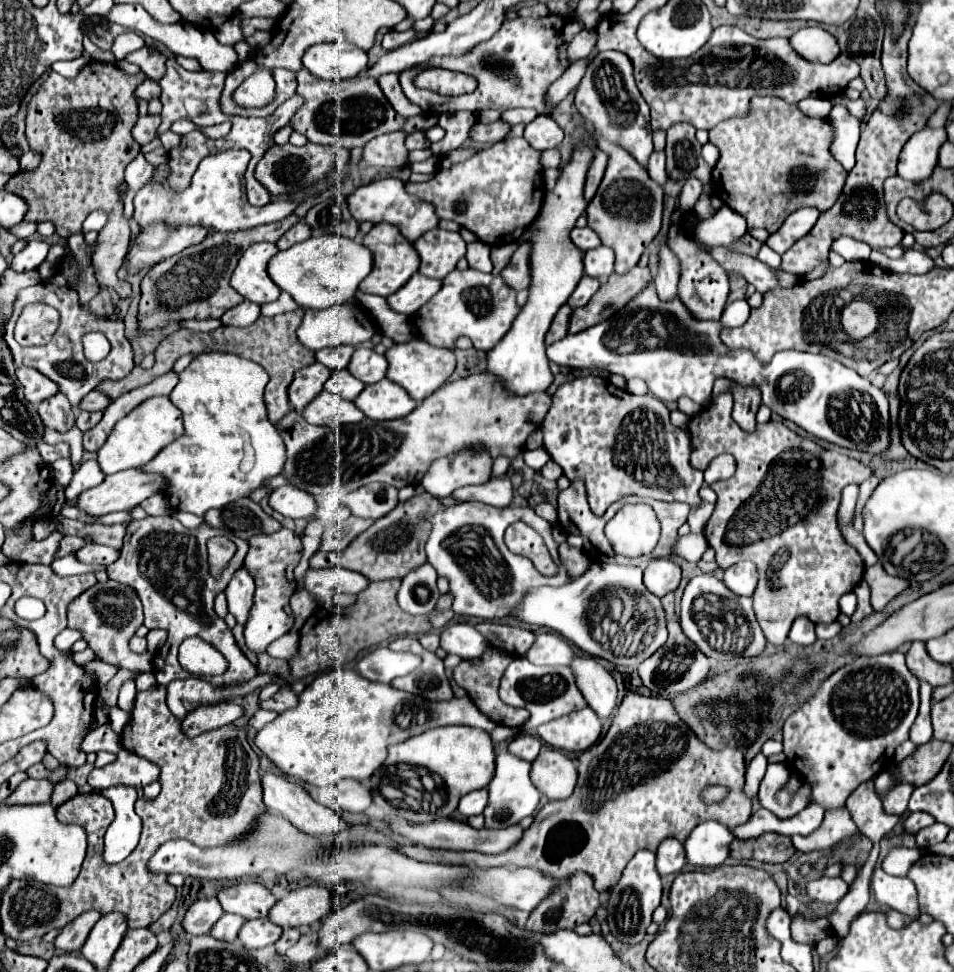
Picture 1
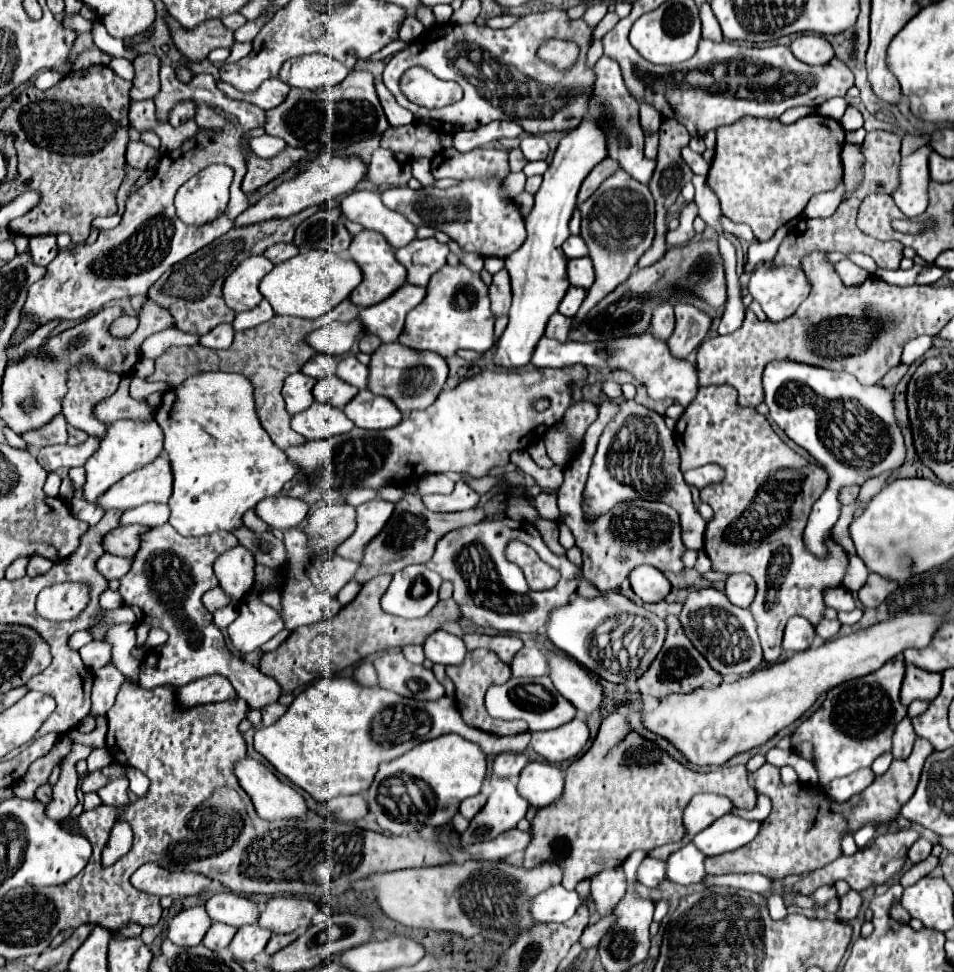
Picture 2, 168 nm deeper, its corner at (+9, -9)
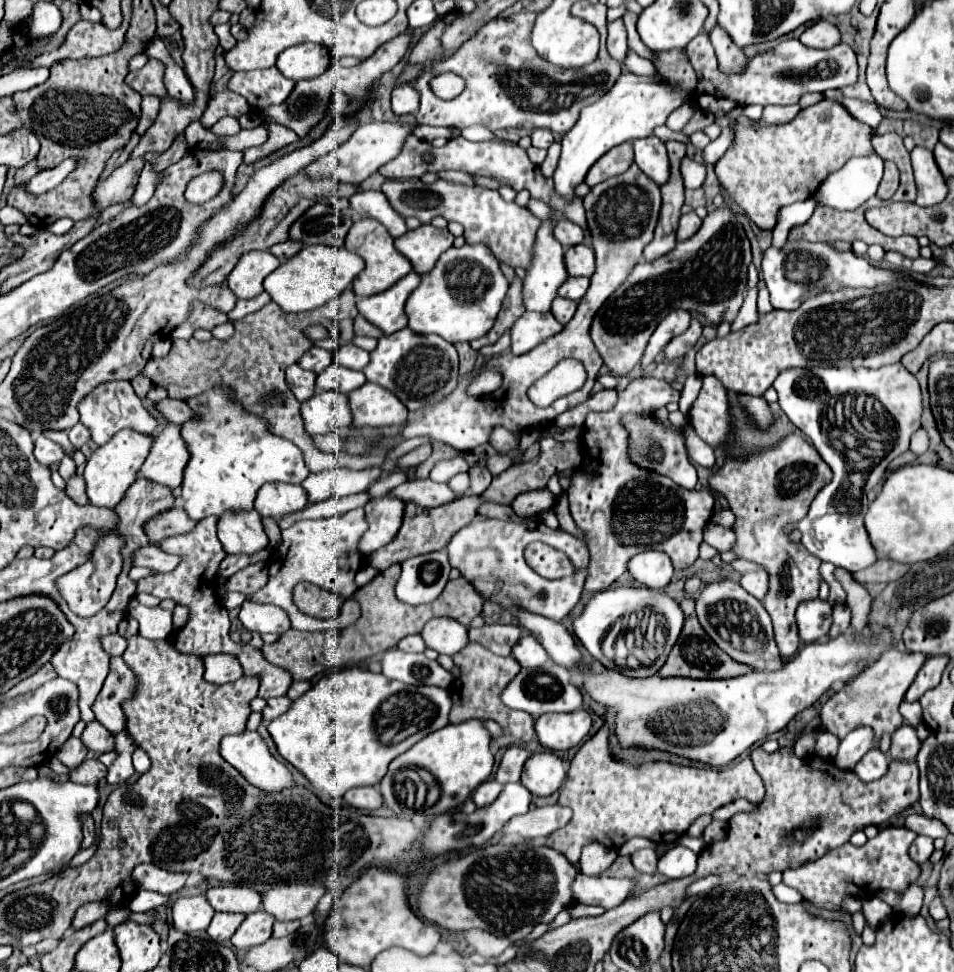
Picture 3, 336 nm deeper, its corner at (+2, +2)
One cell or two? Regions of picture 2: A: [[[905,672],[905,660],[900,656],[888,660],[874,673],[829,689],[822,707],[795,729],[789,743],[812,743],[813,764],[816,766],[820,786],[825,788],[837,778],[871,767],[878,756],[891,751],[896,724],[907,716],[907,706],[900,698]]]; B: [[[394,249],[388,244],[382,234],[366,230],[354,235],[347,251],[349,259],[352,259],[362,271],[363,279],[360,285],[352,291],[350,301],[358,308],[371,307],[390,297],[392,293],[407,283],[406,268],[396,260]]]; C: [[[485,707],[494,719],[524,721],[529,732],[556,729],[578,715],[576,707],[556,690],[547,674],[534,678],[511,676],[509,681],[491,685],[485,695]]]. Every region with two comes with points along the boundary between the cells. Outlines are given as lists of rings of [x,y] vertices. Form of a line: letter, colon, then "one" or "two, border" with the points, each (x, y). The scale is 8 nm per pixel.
A: one
B: one
C: one

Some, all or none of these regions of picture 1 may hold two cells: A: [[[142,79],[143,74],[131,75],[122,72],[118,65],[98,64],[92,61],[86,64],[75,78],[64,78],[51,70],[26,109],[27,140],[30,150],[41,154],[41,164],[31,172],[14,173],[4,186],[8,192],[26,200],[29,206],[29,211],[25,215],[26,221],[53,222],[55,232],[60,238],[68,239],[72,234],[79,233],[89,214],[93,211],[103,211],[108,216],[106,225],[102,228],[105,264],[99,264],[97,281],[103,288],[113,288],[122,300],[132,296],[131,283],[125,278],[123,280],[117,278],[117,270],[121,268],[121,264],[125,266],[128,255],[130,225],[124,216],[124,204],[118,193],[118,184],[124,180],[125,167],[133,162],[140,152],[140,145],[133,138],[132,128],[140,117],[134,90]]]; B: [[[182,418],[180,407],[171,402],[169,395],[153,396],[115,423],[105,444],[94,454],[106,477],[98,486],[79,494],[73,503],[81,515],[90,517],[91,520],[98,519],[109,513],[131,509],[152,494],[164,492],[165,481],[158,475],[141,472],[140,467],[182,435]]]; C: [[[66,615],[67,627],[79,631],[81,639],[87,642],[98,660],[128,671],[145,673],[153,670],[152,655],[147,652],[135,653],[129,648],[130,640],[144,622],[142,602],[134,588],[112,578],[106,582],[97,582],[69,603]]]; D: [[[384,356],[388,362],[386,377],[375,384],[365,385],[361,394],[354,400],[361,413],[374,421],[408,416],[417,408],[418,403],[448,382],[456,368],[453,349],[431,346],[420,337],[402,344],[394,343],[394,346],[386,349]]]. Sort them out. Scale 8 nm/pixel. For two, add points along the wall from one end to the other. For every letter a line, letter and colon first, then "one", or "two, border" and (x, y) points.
A: one
B: two, border (139, 469), (137, 467), (128, 467), (106, 475)
C: one
D: two, border (385, 377), (400, 385), (417, 403)

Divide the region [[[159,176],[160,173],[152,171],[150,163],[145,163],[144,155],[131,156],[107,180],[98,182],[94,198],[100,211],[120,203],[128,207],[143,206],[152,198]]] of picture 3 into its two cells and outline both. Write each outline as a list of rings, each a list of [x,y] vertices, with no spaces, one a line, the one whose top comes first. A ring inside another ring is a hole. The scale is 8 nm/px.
[[[144,155],[131,156],[129,160],[115,169],[107,180],[98,182],[94,190],[94,198],[100,211],[104,211],[112,204],[128,203],[145,165]]]
[[[146,163],[141,175],[138,178],[137,187],[135,187],[134,193],[130,200],[128,200],[128,207],[140,207],[146,204],[154,193],[156,182],[160,173],[152,171],[150,163]]]

